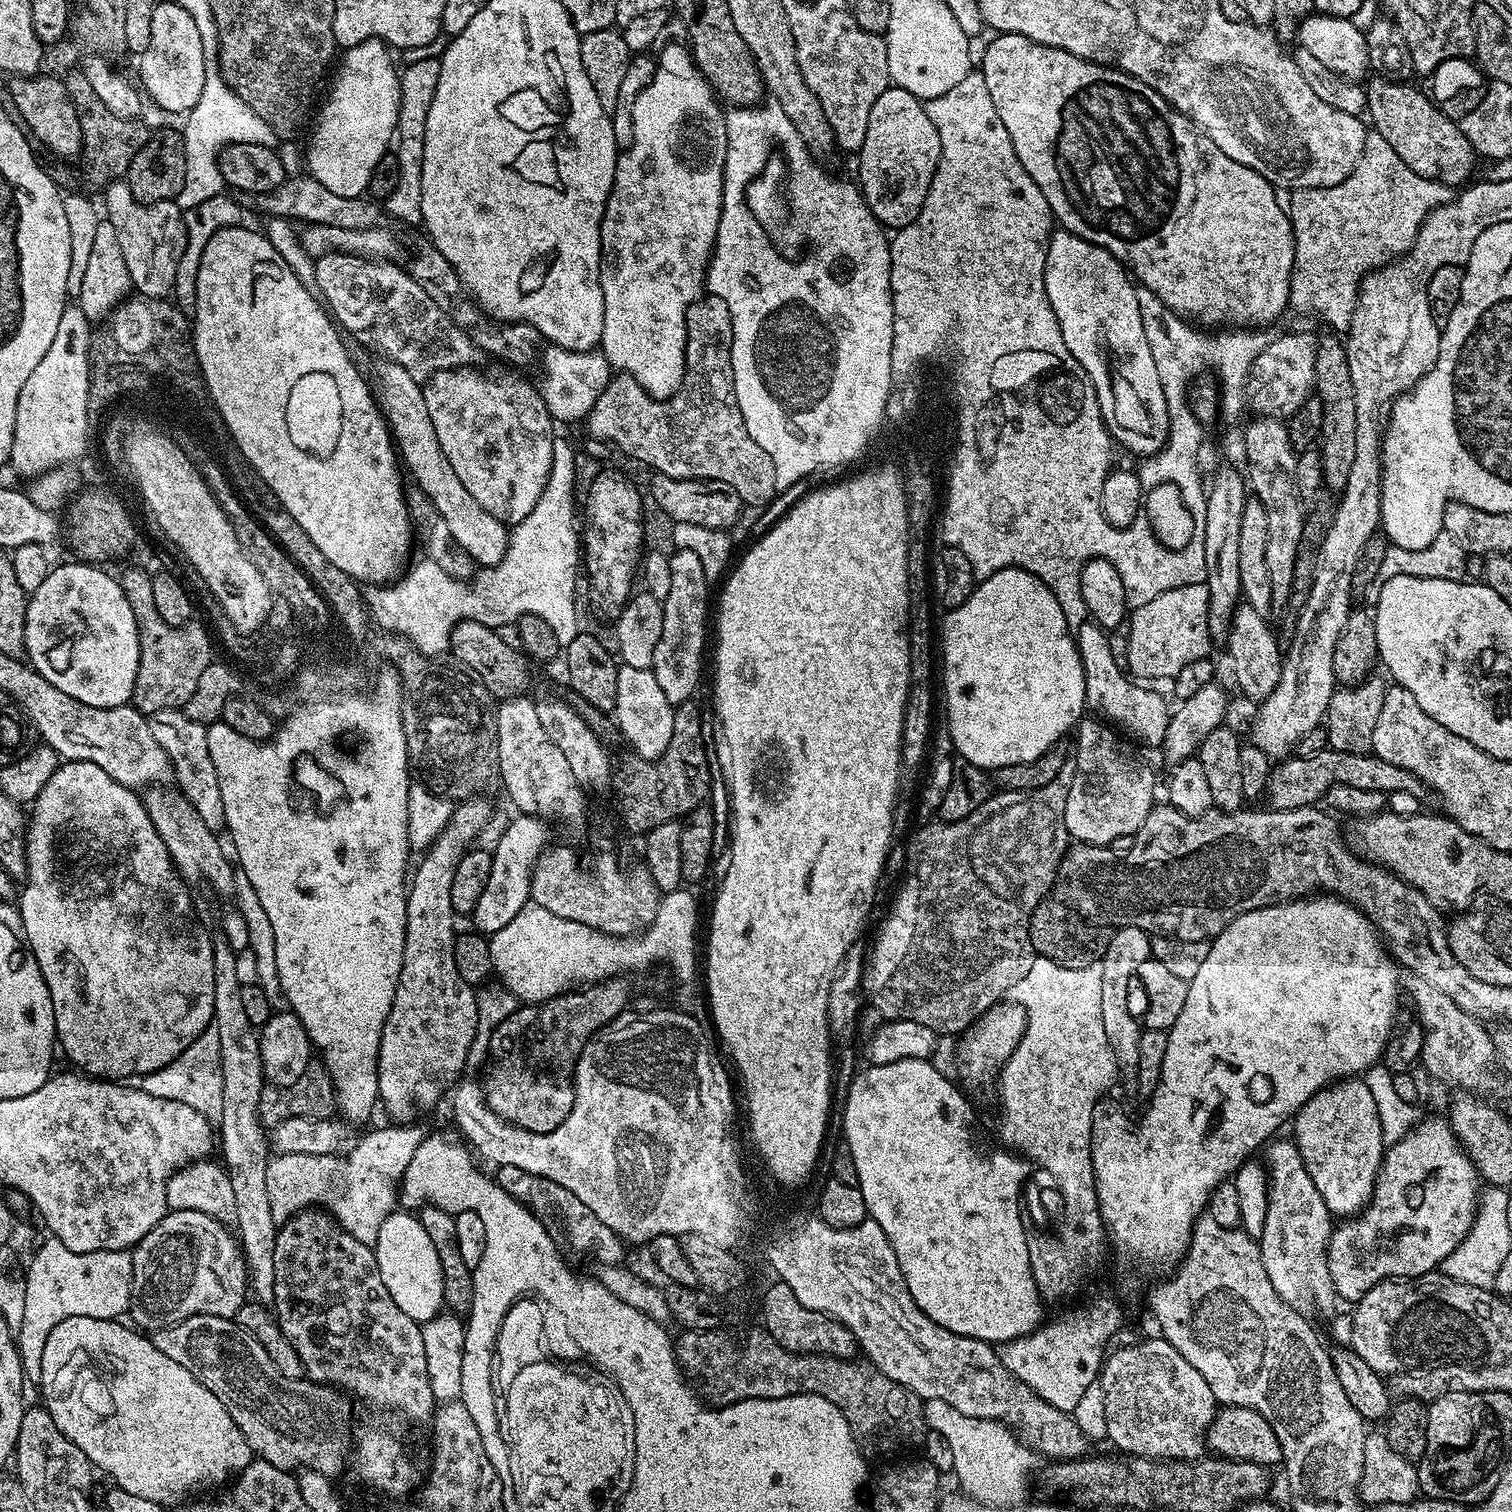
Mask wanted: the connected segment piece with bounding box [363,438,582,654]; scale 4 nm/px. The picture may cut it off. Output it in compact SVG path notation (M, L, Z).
M560 438L552 441L552 465L546 486L542 490L542 498L538 498L538 506L522 518L511 529L508 537L508 549L502 562L491 570L481 571L475 577L476 585L455 580L448 576L438 562L427 558L420 558L416 565L413 563L408 571L395 582L385 583L383 586L368 586L363 589L364 602L368 605L371 619L381 624L383 631L395 633L397 637L411 640L413 645L424 654L444 654L449 651L448 639L454 626L460 620L482 622L487 628L499 629L500 616L509 622L526 614L538 614L554 630L558 642L567 646L574 642L578 625L576 625L576 567L582 564L582 540L578 535L578 520L576 524L576 456L566 441Z

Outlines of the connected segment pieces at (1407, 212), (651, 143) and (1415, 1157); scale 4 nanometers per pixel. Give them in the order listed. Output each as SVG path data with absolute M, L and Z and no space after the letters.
M1374 130L1369 131L1362 158L1358 158L1358 166L1354 166L1352 173L1342 183L1338 186L1330 186L1329 188L1301 188L1291 193L1292 201L1287 201L1286 211L1292 222L1292 233L1296 243L1294 266L1292 267L1292 293L1288 299L1291 311L1317 312L1332 327L1329 329L1335 330L1340 334L1347 333L1350 322L1354 322L1354 310L1356 309L1358 294L1360 293L1360 281L1369 272L1374 272L1377 268L1383 268L1393 258L1409 252L1425 218L1431 214L1433 208L1440 208L1444 204L1451 202L1453 195L1453 189L1449 185L1441 184L1438 180L1422 178L1414 170L1410 170L1410 166L1406 166L1406 162L1402 162L1402 158L1398 154L1394 154L1394 149L1391 148L1390 142L1386 142L1386 138L1382 138L1382 134L1378 134Z
M683 43L668 44L660 52L659 71L653 75L652 81L638 94L638 102L634 102L634 138L628 148L619 153L614 174L614 186L610 190L610 198L606 202L606 210L602 214L602 230L600 231L600 281L602 282L602 302L604 303L604 321L602 322L602 338L598 348L608 359L614 370L633 376L656 400L669 400L680 389L684 377L684 355L686 354L686 310L699 300L706 288L708 261L712 259L712 248L716 244L718 222L722 214L722 198L724 197L724 159L728 153L726 142L725 109L711 84L700 75L691 51Z
M1443 1115L1419 1121L1396 1144L1387 1145L1384 1160L1376 1175L1376 1188L1364 1211L1339 1221L1328 1243L1328 1265L1334 1290L1341 1301L1355 1302L1383 1280L1399 1280L1435 1272L1466 1238L1476 1217L1476 1205L1482 1191L1480 1173L1464 1153L1452 1125Z

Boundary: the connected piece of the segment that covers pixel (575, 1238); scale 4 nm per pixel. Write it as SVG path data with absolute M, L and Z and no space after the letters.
M499 1166L495 1171L494 1179L502 1186L502 1190L510 1193L518 1203L525 1204L557 1241L565 1240L572 1248L593 1252L600 1264L618 1264L625 1259L625 1245L620 1237L614 1234L614 1230L610 1230L610 1226L606 1226L606 1222L598 1222L593 1212L582 1206L582 1202L578 1202L578 1198L574 1198L566 1186L558 1186L558 1182L550 1182L550 1178L518 1170L518 1166Z

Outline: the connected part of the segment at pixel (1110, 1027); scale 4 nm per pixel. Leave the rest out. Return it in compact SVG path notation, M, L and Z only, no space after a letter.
M1117 928L1108 937L1106 954L1100 959L1102 966L1102 1026L1106 1029L1106 1038L1110 1050L1114 1050L1114 1058L1121 1069L1128 1074L1135 1073L1138 1054L1140 1053L1140 1034L1142 1024L1132 1017L1132 1008L1128 1005L1128 995L1134 988L1134 977L1138 966L1146 962L1152 955L1152 941L1149 933L1137 928Z

